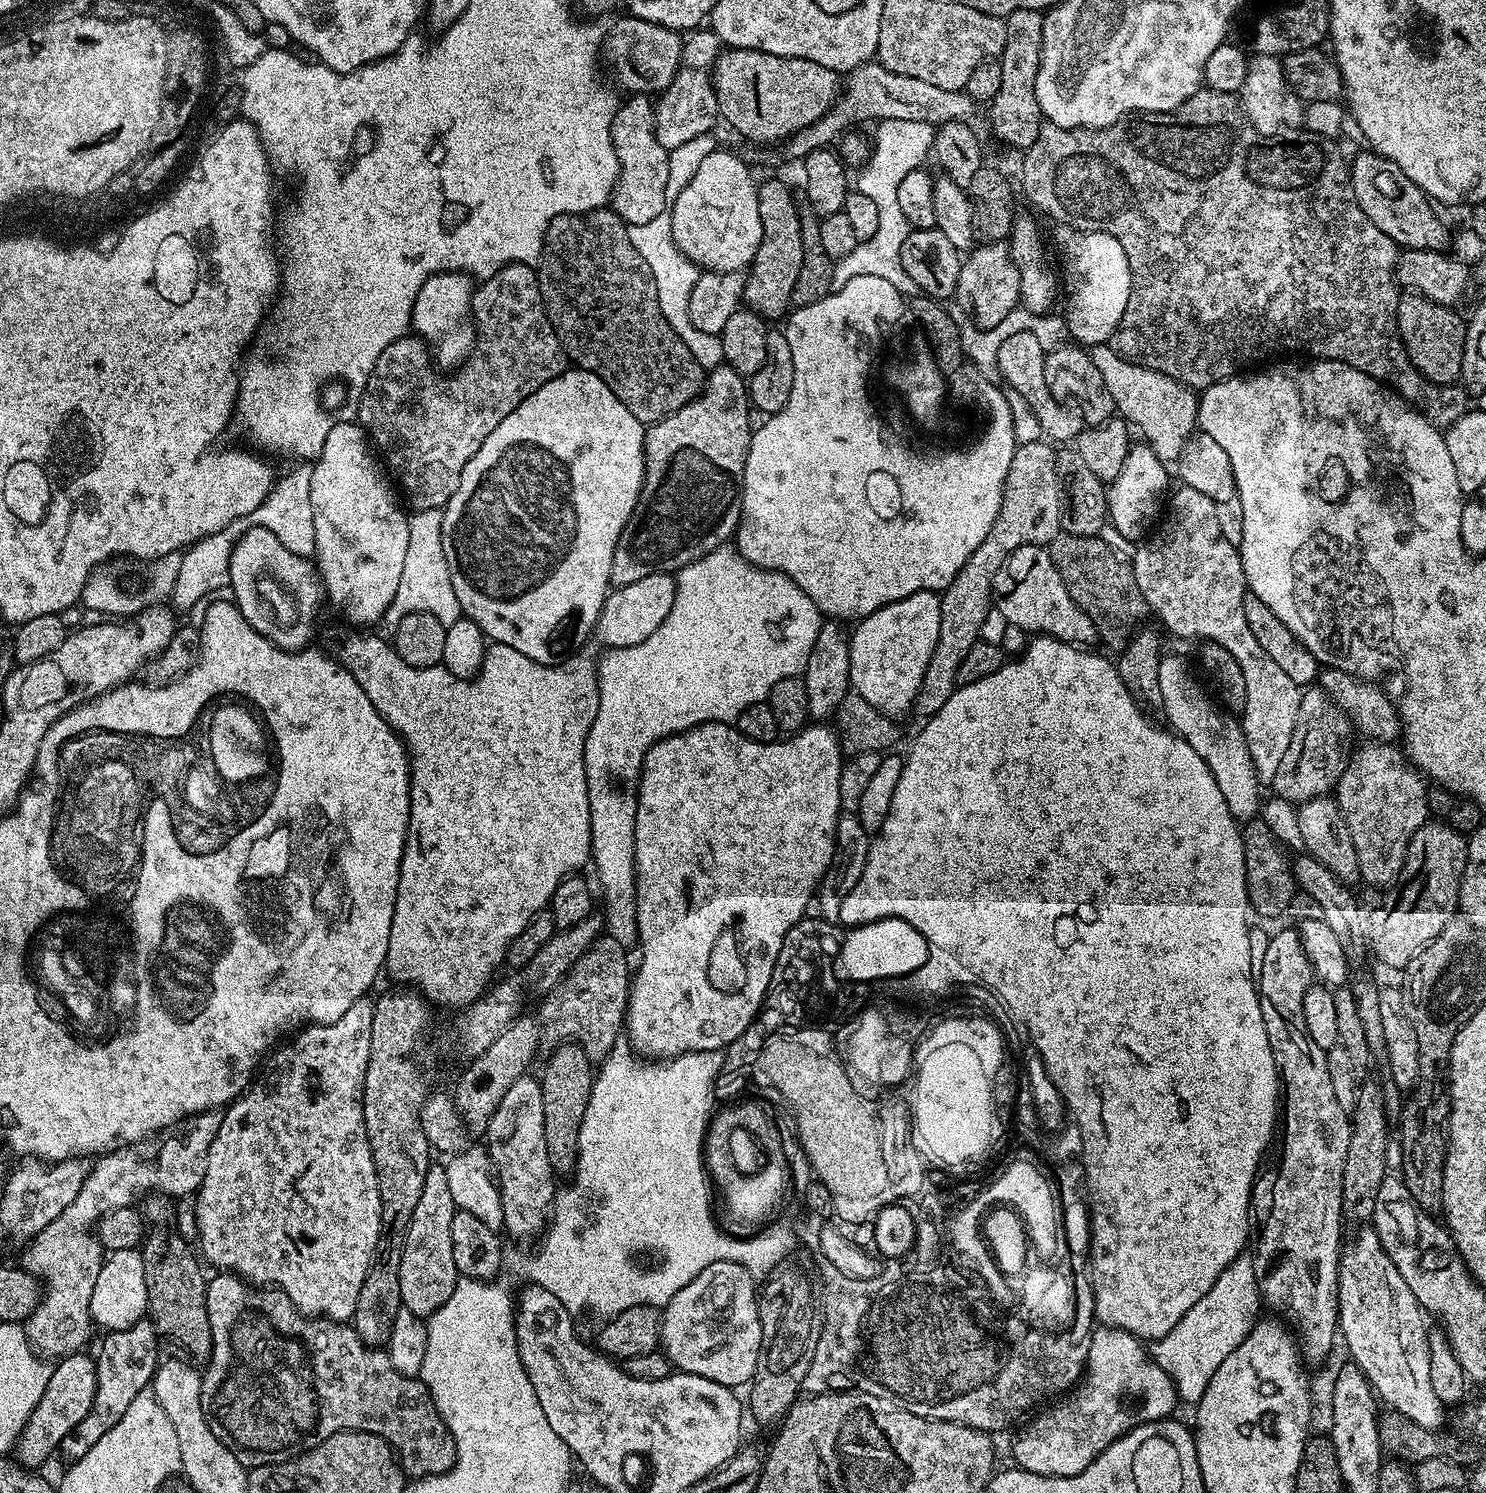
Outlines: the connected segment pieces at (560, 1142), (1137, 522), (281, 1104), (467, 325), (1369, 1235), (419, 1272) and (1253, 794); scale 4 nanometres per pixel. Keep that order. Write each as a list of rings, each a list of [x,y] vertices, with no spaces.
[[[571,1042],[555,1045],[552,1057],[544,1068],[544,1076],[539,1077],[542,1086],[542,1110],[546,1122],[546,1154],[550,1154],[553,1173],[571,1173],[576,1166],[578,1154],[578,1134],[582,1130],[582,1118],[590,1102],[594,1064],[582,1050],[582,1046]]]
[[[1139,443],[1129,447],[1126,462],[1123,463],[1118,478],[1111,481],[1107,489],[1110,526],[1133,542],[1141,541],[1147,535],[1149,521],[1157,514],[1159,508],[1161,511],[1162,496],[1167,484],[1170,483],[1170,477],[1156,454],[1147,444]]]
[[[354,1002],[354,1006],[350,1006],[350,1010],[342,1014],[342,1018],[338,1018],[338,1022],[309,1024],[301,1027],[289,1040],[292,1040],[289,1044],[281,1043],[267,1057],[259,1075],[249,1083],[243,1094],[227,1105],[226,1111],[221,1115],[217,1136],[208,1147],[206,1176],[195,1194],[198,1218],[196,1236],[198,1241],[200,1240],[201,1248],[199,1251],[202,1256],[204,1251],[203,1259],[205,1261],[208,1259],[216,1270],[235,1272],[237,1276],[243,1276],[245,1280],[256,1286],[280,1287],[305,1316],[348,1322],[356,1315],[358,1294],[362,1294],[366,1274],[372,1268],[372,1261],[376,1258],[376,1247],[380,1241],[378,1178],[374,1170],[370,1142],[366,1138],[366,1122],[360,1124],[360,1114],[364,1111],[364,1089],[360,1086],[359,1002]]]
[[[439,272],[431,276],[418,290],[418,298],[412,311],[412,328],[415,335],[426,338],[434,349],[434,364],[437,369],[459,369],[476,343],[477,335],[470,319],[473,293],[474,280],[466,272]]]
[[[1360,1226],[1356,1237],[1343,1245],[1340,1254],[1340,1281],[1338,1282],[1338,1308],[1340,1309],[1339,1335],[1344,1336],[1344,1344],[1348,1347],[1351,1363],[1364,1371],[1364,1377],[1372,1385],[1379,1403],[1384,1404],[1395,1415],[1404,1416],[1410,1422],[1429,1430],[1440,1430],[1444,1424],[1446,1405],[1434,1394],[1430,1386],[1430,1335],[1429,1321],[1421,1308],[1418,1298],[1410,1294],[1410,1286],[1406,1286],[1402,1274],[1398,1274],[1398,1266],[1390,1262],[1390,1254],[1382,1250],[1382,1242],[1378,1242],[1378,1234],[1371,1226]]]
[[[431,1165],[423,1182],[422,1195],[411,1214],[399,1262],[401,1305],[423,1319],[435,1315],[459,1285],[460,1275],[454,1264],[453,1243],[450,1239],[451,1223],[457,1210],[447,1169],[443,1165]]]
[[[1161,655],[1158,682],[1162,689],[1165,721],[1206,762],[1232,816],[1238,822],[1255,819],[1259,813],[1257,810],[1260,806],[1259,794],[1262,788],[1251,762],[1241,723],[1235,717],[1223,714],[1215,701],[1210,700],[1180,656]]]

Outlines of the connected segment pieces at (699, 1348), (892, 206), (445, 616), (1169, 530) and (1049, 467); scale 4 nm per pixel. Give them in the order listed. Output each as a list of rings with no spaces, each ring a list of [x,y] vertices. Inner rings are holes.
[[[714,1262],[705,1264],[700,1271],[693,1275],[692,1279],[685,1280],[684,1285],[676,1290],[674,1295],[668,1297],[668,1303],[663,1305],[662,1319],[660,1322],[660,1341],[662,1351],[672,1363],[673,1369],[689,1372],[702,1378],[710,1378],[710,1382],[718,1382],[722,1386],[733,1390],[739,1389],[739,1384],[747,1385],[756,1373],[758,1366],[758,1350],[762,1346],[762,1322],[760,1321],[760,1305],[758,1303],[758,1284],[750,1273],[738,1262]]]
[[[894,118],[893,120],[881,120],[875,125],[876,128],[876,145],[871,145],[870,155],[863,162],[859,169],[860,177],[855,177],[855,191],[866,194],[872,201],[874,206],[878,206],[878,231],[874,234],[874,238],[860,242],[852,253],[847,254],[834,263],[833,285],[839,286],[850,282],[850,278],[858,278],[862,274],[874,274],[877,278],[886,278],[886,282],[890,282],[890,286],[894,286],[894,290],[898,290],[900,295],[908,298],[917,291],[914,278],[910,278],[910,274],[906,274],[906,270],[902,266],[902,242],[906,242],[910,226],[906,222],[906,214],[902,214],[902,210],[898,210],[898,185],[902,183],[902,178],[906,178],[906,174],[910,174],[910,170],[921,167],[925,162],[924,159],[929,158],[930,149],[935,142],[937,129],[926,122],[906,122],[906,118]]]
[[[422,508],[411,513],[410,543],[406,546],[406,562],[402,562],[402,578],[398,578],[398,590],[394,602],[390,602],[387,619],[395,622],[411,612],[434,614],[438,622],[450,625],[462,618],[458,594],[450,582],[450,570],[446,566],[446,550],[442,550],[443,508]]]
[[[1192,487],[1178,488],[1166,506],[1169,519],[1137,547],[1131,566],[1149,611],[1183,639],[1204,626],[1216,626],[1218,618],[1230,620],[1240,614],[1248,591],[1239,549],[1223,537],[1215,518],[1215,501]]]
[[[1041,439],[1017,447],[1010,462],[1010,470],[1006,474],[1002,506],[998,510],[998,518],[994,518],[994,526],[990,526],[990,534],[982,538],[982,546],[978,546],[974,554],[970,554],[966,566],[962,566],[952,585],[945,588],[940,596],[941,630],[914,703],[914,712],[917,712],[920,718],[927,718],[942,710],[950,694],[956,692],[956,671],[970,648],[980,639],[986,614],[993,611],[994,574],[998,574],[1006,558],[1014,554],[1014,550],[1027,544],[1047,546],[1062,531],[1062,476],[1056,473],[1056,452],[1051,448],[1053,445],[1047,443]]]

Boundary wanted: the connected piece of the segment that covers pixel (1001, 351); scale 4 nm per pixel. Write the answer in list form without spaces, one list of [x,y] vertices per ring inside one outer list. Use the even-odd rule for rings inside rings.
[[[1025,330],[1011,335],[1006,342],[1002,343],[1002,346],[998,348],[995,367],[1004,375],[1005,382],[1017,392],[1015,395],[1026,401],[1032,415],[1038,418],[1045,437],[1053,436],[1053,438],[1048,437],[1053,441],[1064,440],[1068,435],[1068,439],[1069,437],[1075,438],[1080,433],[1082,421],[1079,415],[1073,414],[1071,411],[1064,412],[1065,405],[1050,394],[1044,373],[1045,355],[1046,347],[1043,339],[1035,331]]]

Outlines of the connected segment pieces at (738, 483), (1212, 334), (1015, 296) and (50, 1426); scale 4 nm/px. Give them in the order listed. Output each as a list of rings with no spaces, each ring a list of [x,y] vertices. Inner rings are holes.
[[[720,363],[717,368],[711,369],[707,373],[704,387],[701,388],[699,396],[692,400],[682,410],[678,410],[673,416],[668,416],[660,420],[657,424],[651,425],[644,434],[644,481],[638,502],[622,530],[622,534],[616,543],[614,550],[614,562],[610,566],[612,584],[619,586],[630,582],[639,582],[641,578],[650,578],[650,574],[667,572],[675,574],[680,569],[685,568],[690,562],[710,554],[714,549],[727,545],[733,539],[736,527],[742,519],[742,509],[740,507],[740,497],[744,486],[744,471],[746,470],[746,458],[750,450],[754,423],[752,424],[753,413],[750,411],[750,401],[748,398],[748,384],[745,377],[738,374],[729,364]]]
[[[1207,86],[1201,87],[1200,91],[1195,92],[1190,99],[1182,106],[1178,106],[1174,112],[1141,112],[1139,114],[1129,114],[1123,120],[1114,122],[1105,128],[1063,128],[1062,126],[1054,126],[1047,122],[1041,123],[1040,133],[1038,138],[1034,138],[1034,146],[1030,146],[1023,153],[1024,156],[1024,192],[1028,195],[1028,200],[1037,208],[1037,213],[1045,212],[1050,219],[1056,220],[1057,225],[1068,225],[1071,228],[1076,228],[1082,232],[1109,232],[1114,238],[1122,244],[1122,249],[1126,252],[1126,258],[1129,259],[1130,274],[1132,275],[1132,289],[1130,290],[1130,298],[1126,305],[1125,313],[1122,314],[1121,321],[1118,322],[1117,328],[1114,330],[1110,345],[1113,351],[1120,355],[1123,359],[1136,363],[1138,366],[1148,367],[1152,371],[1161,372],[1162,375],[1169,376],[1170,379],[1176,380],[1191,390],[1203,390],[1214,386],[1223,380],[1229,380],[1232,376],[1237,375],[1241,371],[1243,364],[1248,364],[1251,360],[1260,360],[1263,356],[1272,356],[1275,352],[1301,352],[1301,357],[1311,358],[1312,360],[1337,360],[1343,364],[1354,366],[1358,370],[1366,373],[1370,378],[1379,380],[1381,384],[1392,389],[1397,396],[1401,396],[1403,400],[1408,401],[1417,412],[1421,412],[1431,424],[1436,425],[1441,430],[1447,430],[1454,422],[1458,422],[1458,418],[1462,418],[1465,412],[1469,411],[1470,399],[1469,393],[1460,386],[1441,386],[1431,384],[1431,382],[1420,373],[1420,371],[1408,360],[1408,355],[1404,349],[1404,343],[1400,341],[1400,335],[1396,329],[1396,311],[1398,310],[1398,302],[1402,299],[1401,289],[1396,282],[1396,257],[1398,255],[1398,245],[1389,238],[1386,234],[1382,234],[1382,230],[1378,230],[1378,226],[1374,226],[1374,222],[1370,222],[1370,218],[1366,218],[1366,214],[1362,214],[1362,210],[1358,206],[1358,202],[1352,193],[1352,181],[1350,179],[1350,168],[1346,163],[1346,156],[1336,149],[1338,146],[1336,140],[1327,140],[1324,136],[1314,136],[1311,134],[1305,135],[1305,140],[1301,138],[1277,138],[1275,136],[1263,136],[1258,134],[1258,130],[1254,130],[1249,124],[1248,119],[1244,116],[1244,109],[1240,107],[1239,99],[1233,93],[1219,92]]]
[[[984,242],[967,253],[966,259],[960,265],[954,300],[980,329],[995,328],[1018,307],[1020,275],[1007,243]]]
[[[86,1352],[63,1357],[52,1368],[50,1381],[42,1392],[38,1406],[31,1412],[14,1447],[15,1459],[27,1468],[38,1468],[56,1449],[63,1445],[66,1434],[72,1432],[89,1413],[97,1389],[97,1368],[95,1359]]]

